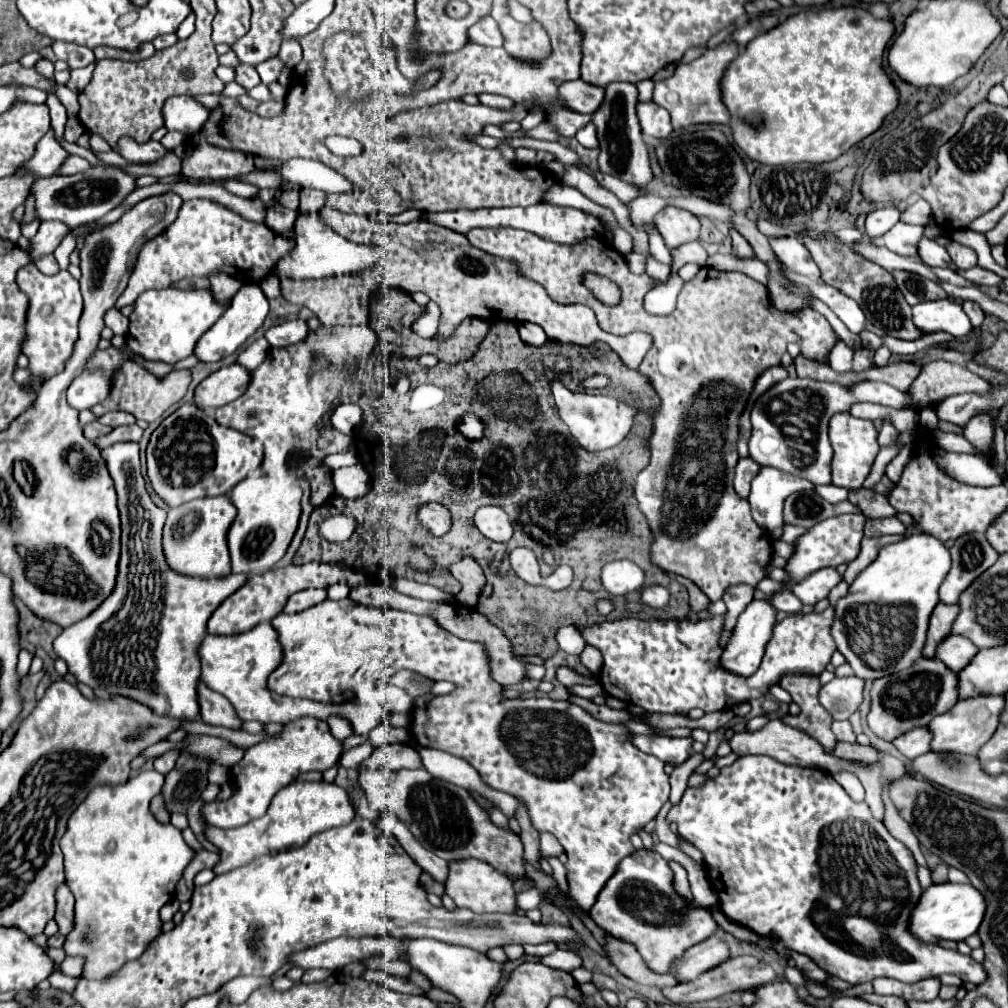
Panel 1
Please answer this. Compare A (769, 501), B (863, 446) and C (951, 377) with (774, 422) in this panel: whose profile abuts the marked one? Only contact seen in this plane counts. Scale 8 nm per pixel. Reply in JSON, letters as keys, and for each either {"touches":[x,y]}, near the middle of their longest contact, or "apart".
{"A":{"touches":[789,473]},"B":{"touches":[830,441]},"C":{"touches":[908,400]}}

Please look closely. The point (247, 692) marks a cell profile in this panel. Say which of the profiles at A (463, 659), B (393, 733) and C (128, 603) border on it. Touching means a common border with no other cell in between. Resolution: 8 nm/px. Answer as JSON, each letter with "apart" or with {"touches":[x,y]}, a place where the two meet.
{"A":{"touches":[278,665]},"B":{"touches":[375,727]},"C":{"touches":[198,655]}}

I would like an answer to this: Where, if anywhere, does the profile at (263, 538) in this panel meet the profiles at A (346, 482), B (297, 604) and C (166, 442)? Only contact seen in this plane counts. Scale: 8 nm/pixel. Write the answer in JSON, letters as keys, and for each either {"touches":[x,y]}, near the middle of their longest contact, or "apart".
{"A":"apart","B":"apart","C":{"touches":[244,479]}}

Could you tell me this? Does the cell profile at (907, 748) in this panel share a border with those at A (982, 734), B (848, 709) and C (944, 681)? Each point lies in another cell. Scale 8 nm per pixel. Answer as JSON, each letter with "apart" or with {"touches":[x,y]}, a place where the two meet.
{"A":{"touches":[930,738]},"B":"apart","C":{"touches":[908,731]}}

